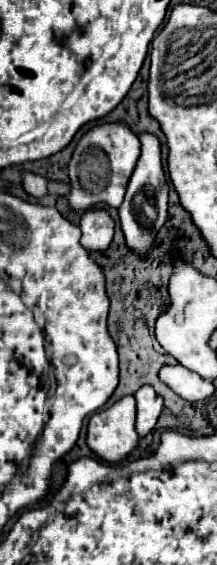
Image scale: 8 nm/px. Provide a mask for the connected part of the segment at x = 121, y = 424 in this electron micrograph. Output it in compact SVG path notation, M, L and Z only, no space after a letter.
M125 395L115 401L107 411L99 411L89 419L87 445L105 461L121 461L137 447L139 435L135 431L135 397Z

